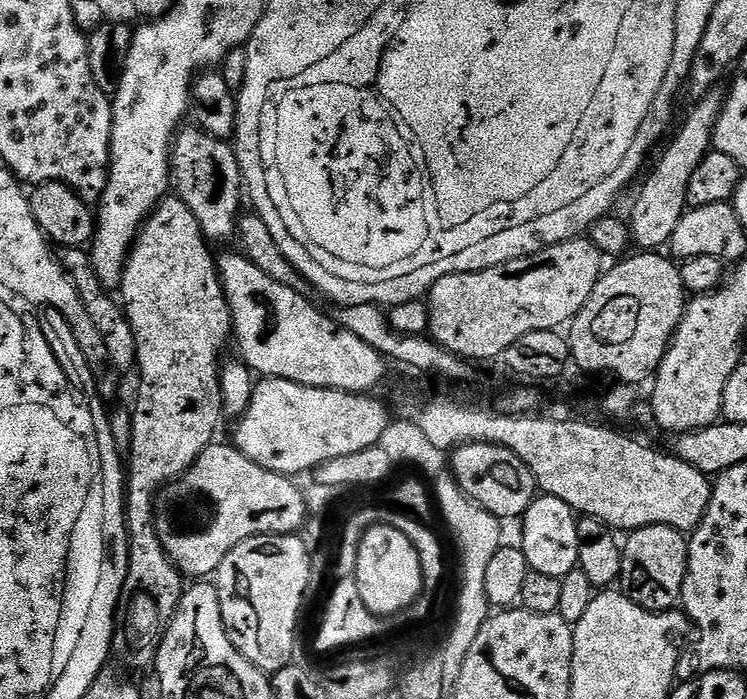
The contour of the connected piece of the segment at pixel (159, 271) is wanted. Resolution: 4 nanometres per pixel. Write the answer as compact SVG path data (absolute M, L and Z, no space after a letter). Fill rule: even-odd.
M165 198L157 204L152 215L144 221L140 228L140 233L136 235L136 239L132 246L132 251L128 253L128 261L124 263L124 277L120 279L119 295L122 297L122 307L130 326L134 330L134 338L136 339L136 368L140 372L140 380L144 385L140 388L140 393L136 396L136 409L132 412L132 453L126 456L126 512L125 524L128 530L129 540L129 560L136 560L136 552L156 552L156 556L160 556L160 560L168 560L168 555L164 552L160 539L157 536L155 517L153 516L158 499L158 493L165 486L172 483L174 480L179 480L188 467L196 461L199 456L207 450L208 445L213 443L216 432L216 427L222 421L222 390L220 389L220 369L222 367L222 359L220 360L220 351L233 339L234 333L232 330L232 315L228 309L228 299L224 296L224 288L220 285L220 273L218 271L218 260L210 249L209 241L206 239L204 231L198 226L198 218L194 218L194 214L190 210L190 206L186 206L186 202L182 202L178 198Z

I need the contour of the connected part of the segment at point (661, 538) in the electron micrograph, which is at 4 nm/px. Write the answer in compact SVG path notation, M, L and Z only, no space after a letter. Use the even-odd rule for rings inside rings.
M646 526L631 533L622 544L619 591L648 612L667 612L680 604L682 582L688 569L685 533L670 526ZM625 540L628 540L625 542Z

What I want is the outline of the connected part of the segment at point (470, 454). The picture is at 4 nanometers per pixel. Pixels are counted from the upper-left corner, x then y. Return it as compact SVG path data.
M462 444L455 449L450 456L450 474L456 480L456 484L470 499L480 507L485 508L490 514L494 514L501 522L508 522L515 518L523 517L532 501L538 495L536 480L530 474L530 470L510 450L506 450L500 444Z

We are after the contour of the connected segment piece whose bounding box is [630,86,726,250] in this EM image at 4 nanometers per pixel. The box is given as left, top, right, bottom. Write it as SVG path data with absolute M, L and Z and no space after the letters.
M717 86L708 91L701 100L695 101L684 120L684 125L676 132L672 141L667 141L668 149L660 156L660 161L652 168L648 177L643 177L644 185L632 204L632 220L630 219L630 231L635 243L644 250L660 250L671 241L674 234L674 226L682 218L682 214L688 208L686 190L690 188L690 177L694 170L698 170L702 158L706 158L708 152L713 151L714 130L718 126L718 118L724 109L726 92L723 87Z

